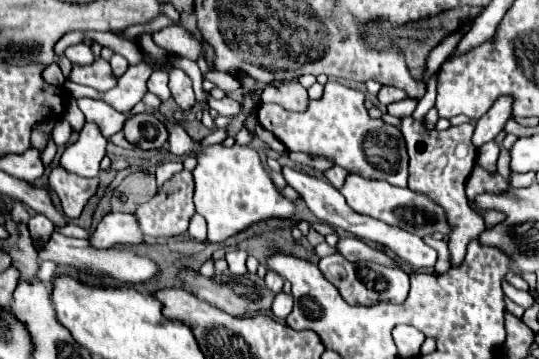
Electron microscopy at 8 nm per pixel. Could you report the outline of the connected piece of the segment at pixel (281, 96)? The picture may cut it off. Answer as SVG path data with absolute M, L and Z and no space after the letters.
M283 82L263 88L262 102L276 103L293 112L304 112L308 106L308 93L299 82Z

